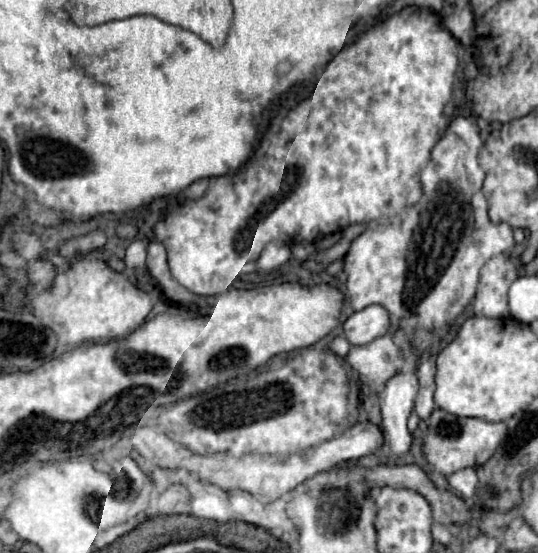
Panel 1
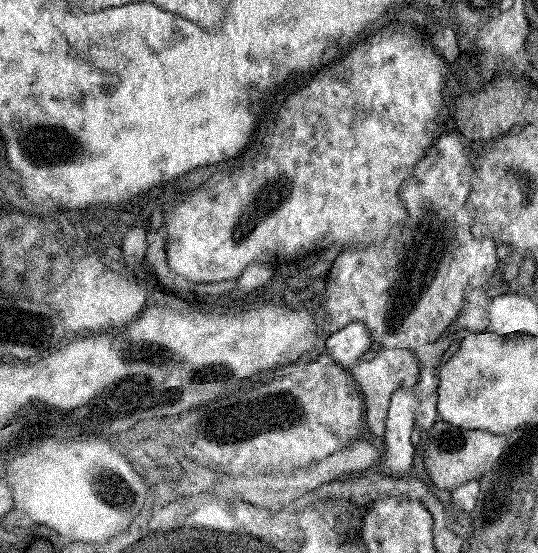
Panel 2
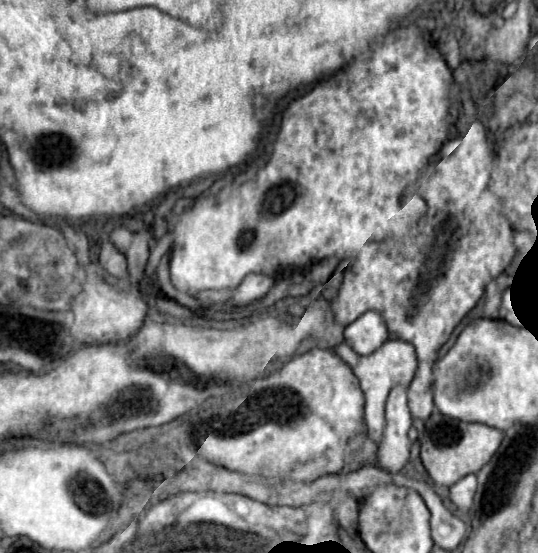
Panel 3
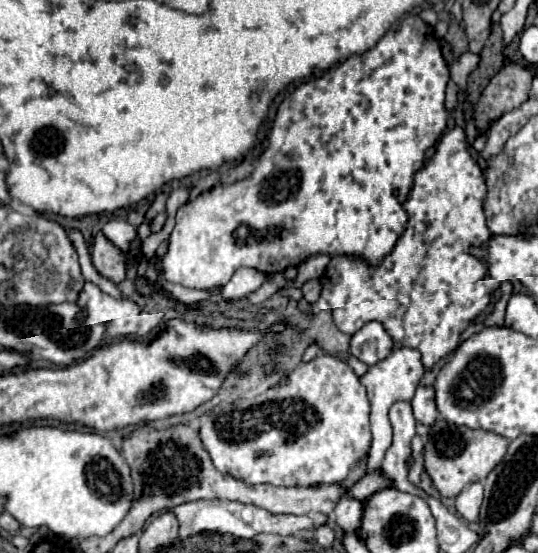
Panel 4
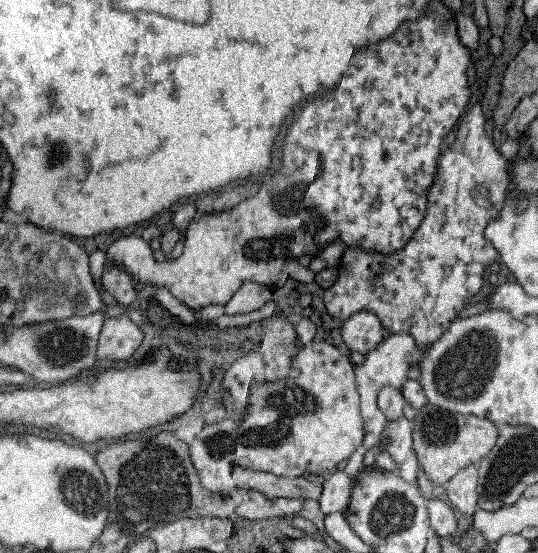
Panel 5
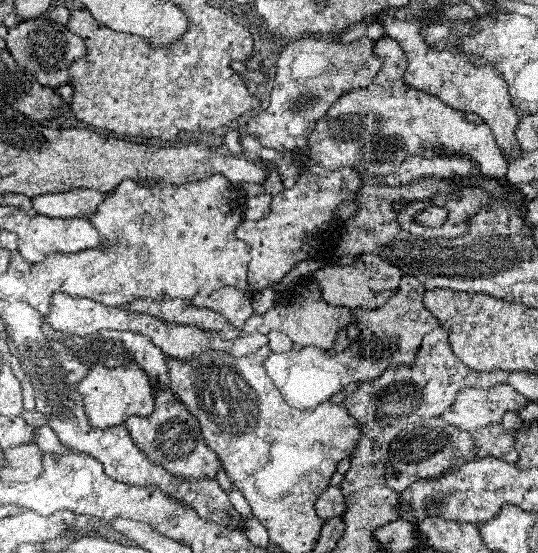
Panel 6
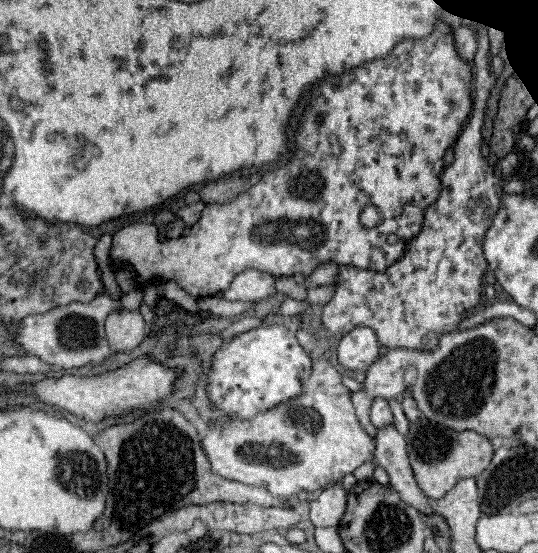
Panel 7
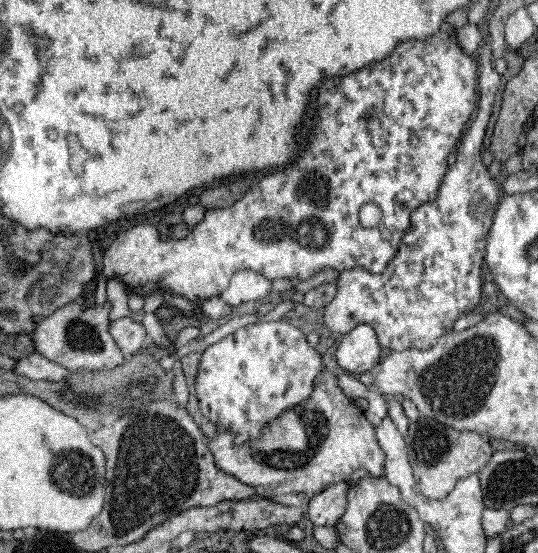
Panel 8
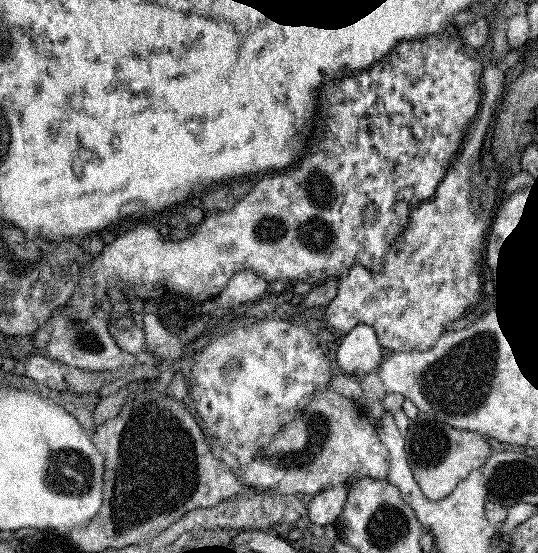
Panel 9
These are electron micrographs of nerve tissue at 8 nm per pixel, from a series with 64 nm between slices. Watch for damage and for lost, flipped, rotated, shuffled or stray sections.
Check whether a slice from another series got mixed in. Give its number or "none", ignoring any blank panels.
6

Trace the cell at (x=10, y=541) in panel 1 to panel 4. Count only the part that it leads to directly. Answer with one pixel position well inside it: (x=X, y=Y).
(x=7, y=522)

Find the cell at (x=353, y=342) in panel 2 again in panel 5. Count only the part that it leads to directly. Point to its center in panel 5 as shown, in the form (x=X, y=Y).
(x=363, y=333)

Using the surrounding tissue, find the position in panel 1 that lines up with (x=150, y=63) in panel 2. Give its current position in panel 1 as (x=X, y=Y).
(x=153, y=76)

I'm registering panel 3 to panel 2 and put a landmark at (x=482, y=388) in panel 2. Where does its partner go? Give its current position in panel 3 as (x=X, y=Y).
(x=480, y=381)

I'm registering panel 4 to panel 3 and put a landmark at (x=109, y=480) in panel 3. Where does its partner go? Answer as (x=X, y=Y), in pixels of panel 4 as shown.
(x=130, y=470)

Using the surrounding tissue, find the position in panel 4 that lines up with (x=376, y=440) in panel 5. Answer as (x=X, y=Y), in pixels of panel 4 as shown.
(x=385, y=454)

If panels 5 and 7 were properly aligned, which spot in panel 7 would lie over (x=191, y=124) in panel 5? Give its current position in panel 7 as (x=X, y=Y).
(x=195, y=109)

